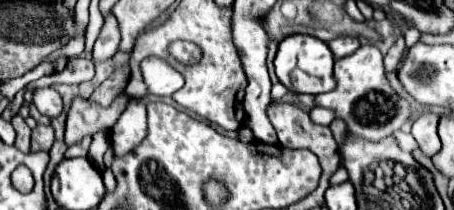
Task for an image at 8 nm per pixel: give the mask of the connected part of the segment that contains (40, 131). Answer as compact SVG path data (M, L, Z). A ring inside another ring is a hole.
M37 126L33 130L31 136L31 150L39 150L39 152L49 152L51 144L53 144L53 128L51 126Z

